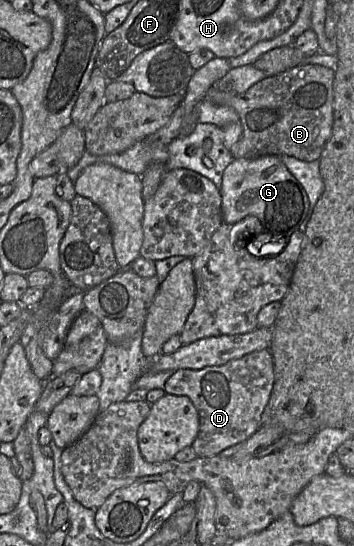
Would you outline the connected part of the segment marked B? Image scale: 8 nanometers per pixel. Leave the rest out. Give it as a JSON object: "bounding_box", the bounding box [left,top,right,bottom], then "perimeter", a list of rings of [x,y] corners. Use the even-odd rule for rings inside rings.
{"bounding_box":[205,65,334,162],"perimeter":[[[299,65],[275,76],[264,78],[252,85],[245,93],[237,94],[227,88],[212,86],[205,99],[218,106],[233,108],[239,115],[242,135],[230,151],[235,159],[255,159],[262,156],[291,156],[305,162],[321,157],[333,127],[334,70],[321,65]]]}

